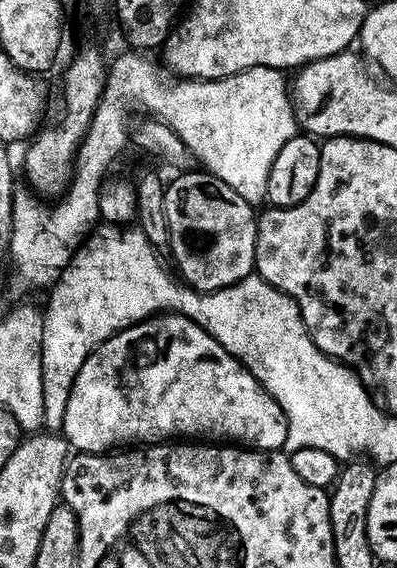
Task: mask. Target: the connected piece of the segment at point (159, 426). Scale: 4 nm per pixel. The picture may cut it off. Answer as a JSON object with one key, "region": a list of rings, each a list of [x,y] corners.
{"region":[[[162,312],[145,318],[133,326],[120,330],[105,342],[99,344],[89,353],[83,366],[75,376],[74,386],[70,390],[66,412],[63,416],[62,431],[66,442],[74,451],[82,454],[103,454],[117,448],[137,448],[142,444],[165,444],[170,440],[220,440],[225,444],[240,444],[255,450],[281,450],[287,440],[289,421],[271,395],[258,383],[257,378],[243,365],[238,358],[231,356],[206,330],[192,322],[185,314]]]}

